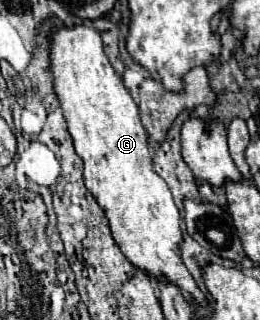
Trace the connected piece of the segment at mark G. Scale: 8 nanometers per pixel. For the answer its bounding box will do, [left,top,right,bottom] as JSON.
[51,25,207,303]

